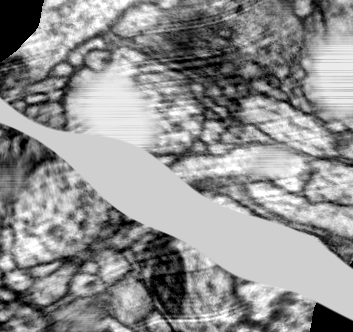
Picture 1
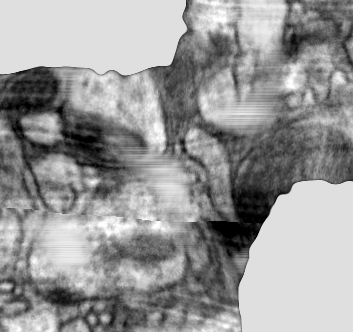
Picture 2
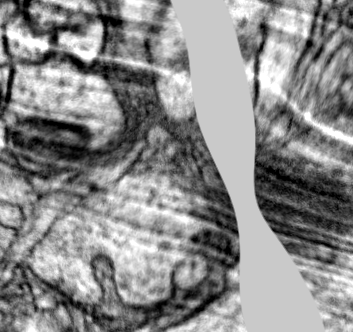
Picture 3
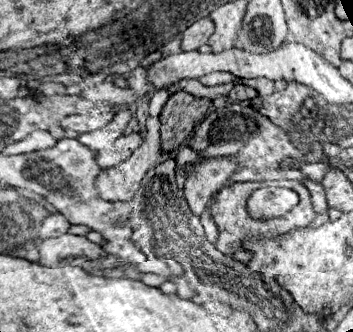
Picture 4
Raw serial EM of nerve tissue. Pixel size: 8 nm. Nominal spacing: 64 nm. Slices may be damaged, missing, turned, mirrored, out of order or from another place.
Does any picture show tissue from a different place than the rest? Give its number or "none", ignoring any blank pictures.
4

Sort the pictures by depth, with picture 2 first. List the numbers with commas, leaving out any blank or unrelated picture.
2, 3, 1

